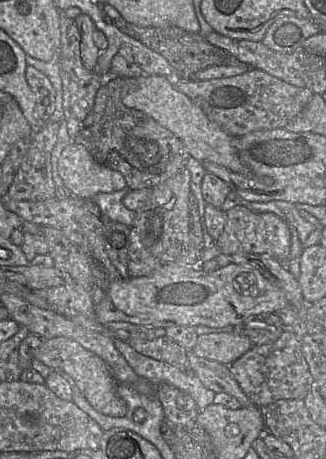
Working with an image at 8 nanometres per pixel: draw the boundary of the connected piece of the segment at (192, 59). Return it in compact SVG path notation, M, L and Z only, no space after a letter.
M123 17L112 23L123 33L145 44L161 54L174 68L175 76L183 80L194 80L198 72L216 65L225 65L227 51L209 43L199 33L193 33L177 26L140 27L126 21Z

